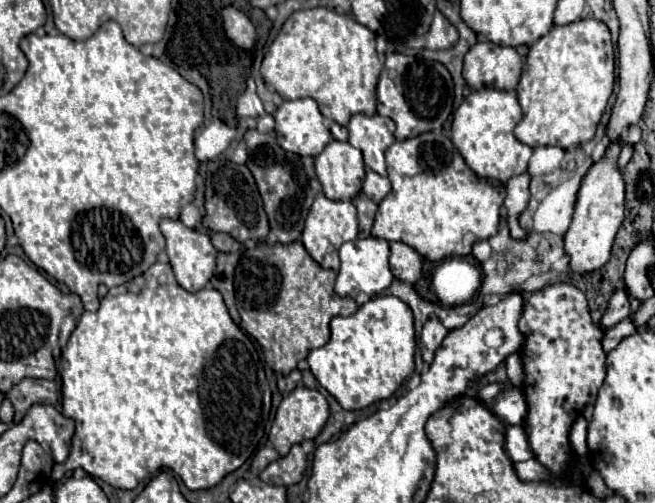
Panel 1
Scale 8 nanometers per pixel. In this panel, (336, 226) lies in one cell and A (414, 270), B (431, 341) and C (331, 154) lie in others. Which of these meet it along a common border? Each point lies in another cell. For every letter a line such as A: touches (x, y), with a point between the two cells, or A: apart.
A: apart
B: apart
C: touches (334, 199)

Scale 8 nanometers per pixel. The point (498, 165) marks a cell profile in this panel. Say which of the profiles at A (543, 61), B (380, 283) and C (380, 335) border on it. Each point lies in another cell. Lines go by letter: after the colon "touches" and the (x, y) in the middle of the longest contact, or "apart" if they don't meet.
A: touches (519, 122)
B: apart
C: apart

